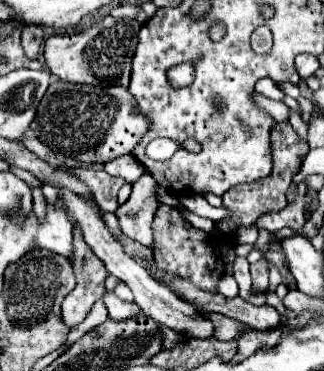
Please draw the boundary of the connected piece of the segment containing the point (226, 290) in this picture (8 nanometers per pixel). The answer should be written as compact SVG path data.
M224 274L218 283L218 293L227 298L233 298L239 294L238 284L232 275Z

